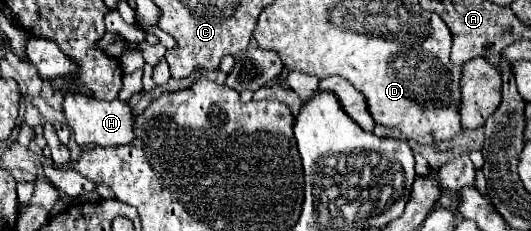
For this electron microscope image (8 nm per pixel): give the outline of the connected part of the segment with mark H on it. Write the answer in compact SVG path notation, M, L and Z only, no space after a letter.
M67 94L63 102L63 112L69 122L71 132L75 134L75 142L85 148L85 146L103 146L103 144L131 144L135 134L133 134L133 112L127 102L117 100L95 100L85 94Z

